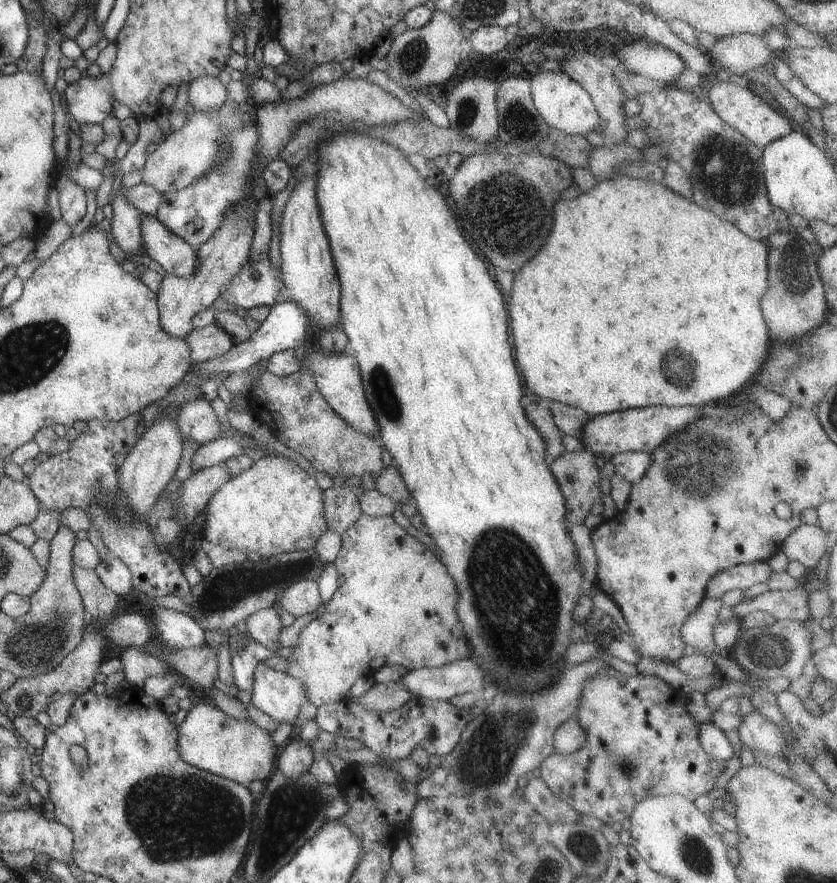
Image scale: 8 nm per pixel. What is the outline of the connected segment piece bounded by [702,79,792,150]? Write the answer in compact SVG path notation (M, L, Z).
M731 79L728 82L715 82L709 84L702 92L704 99L709 102L713 112L725 124L737 130L750 144L763 149L769 142L789 135L791 120L780 110L773 110L763 100L752 94L743 81Z

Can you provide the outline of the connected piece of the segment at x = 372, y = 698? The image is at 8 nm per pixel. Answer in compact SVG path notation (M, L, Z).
M399 680L398 683L374 683L366 692L363 692L363 695L349 698L348 702L355 702L365 710L385 712L403 706L410 698L413 698L413 694L407 692Z

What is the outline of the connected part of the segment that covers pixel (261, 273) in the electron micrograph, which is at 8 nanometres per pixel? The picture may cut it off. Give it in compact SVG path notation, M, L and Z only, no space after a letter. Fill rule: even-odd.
M248 259L239 272L224 286L221 298L231 304L236 304L240 311L249 309L252 306L271 306L277 300L277 293L283 287L283 282L279 278L279 270L271 264L269 259L255 260L252 262Z

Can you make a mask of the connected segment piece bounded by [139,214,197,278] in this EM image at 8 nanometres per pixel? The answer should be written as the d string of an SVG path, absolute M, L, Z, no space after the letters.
M141 214L139 228L144 254L155 260L167 275L185 278L195 272L196 248L185 244L181 238L169 232L155 215Z

